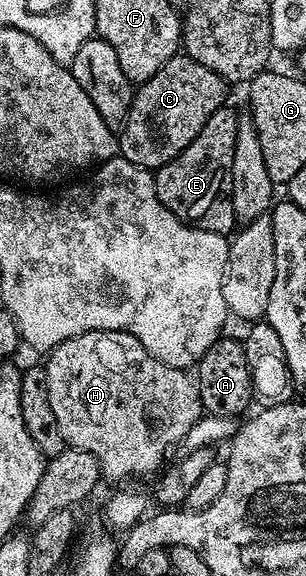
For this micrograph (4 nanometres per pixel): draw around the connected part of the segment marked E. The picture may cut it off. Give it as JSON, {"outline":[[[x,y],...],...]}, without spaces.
{"outline":[[[226,104],[216,110],[211,120],[199,128],[199,136],[153,175],[155,192],[172,214],[189,226],[223,235],[228,235],[237,222],[231,204],[231,160],[235,156],[239,114],[231,106]]]}

